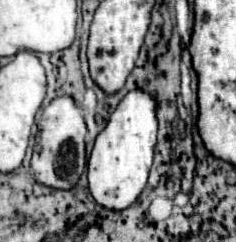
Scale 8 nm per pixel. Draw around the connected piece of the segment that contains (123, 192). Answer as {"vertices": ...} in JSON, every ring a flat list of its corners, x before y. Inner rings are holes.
{"vertices":[[139,88,131,90,111,114,105,130,97,136,91,158,87,162,87,178,91,196,103,208,125,210,143,192,155,156,159,128,157,108,159,100,153,94]]}

